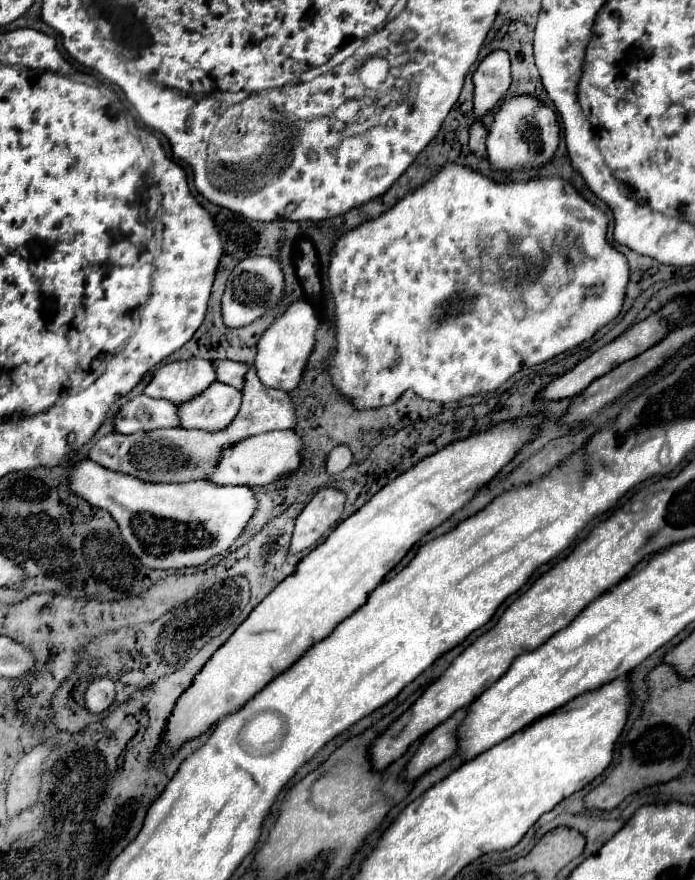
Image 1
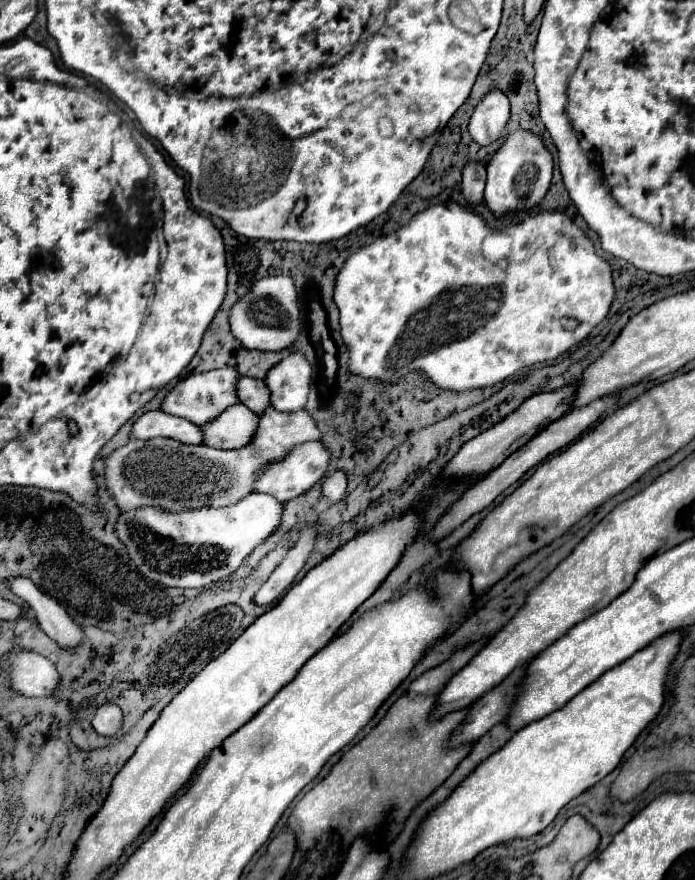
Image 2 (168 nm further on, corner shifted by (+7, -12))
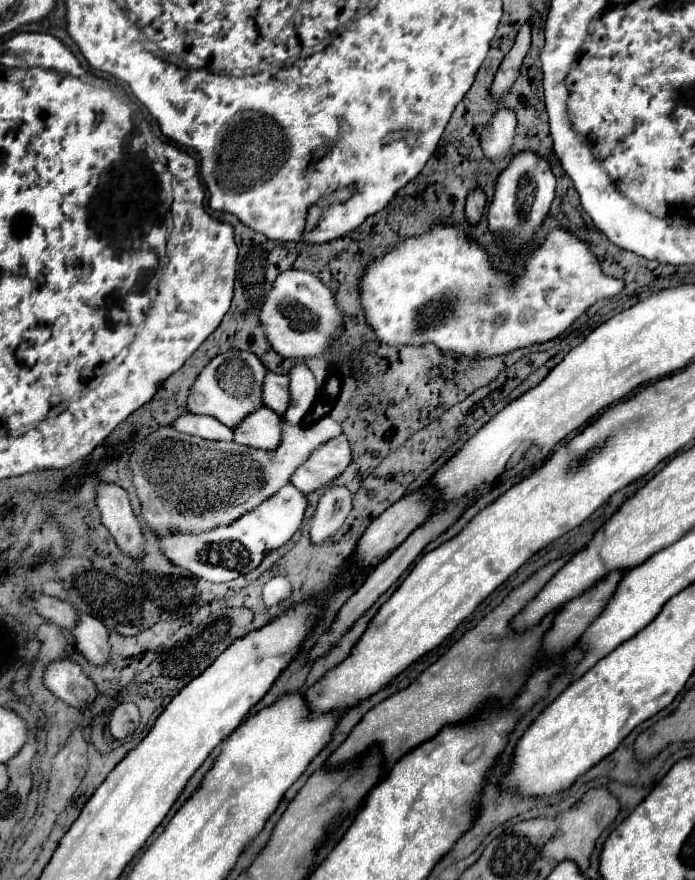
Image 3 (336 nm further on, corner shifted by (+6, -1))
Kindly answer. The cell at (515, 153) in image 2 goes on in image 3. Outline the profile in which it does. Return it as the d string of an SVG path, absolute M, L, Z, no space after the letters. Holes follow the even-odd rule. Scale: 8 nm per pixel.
M530 151L518 153L508 165L508 169L500 173L494 201L488 213L488 223L492 235L498 235L500 239L506 241L506 253L522 251L534 239L554 201L554 189L556 189L556 177L552 175L548 161Z

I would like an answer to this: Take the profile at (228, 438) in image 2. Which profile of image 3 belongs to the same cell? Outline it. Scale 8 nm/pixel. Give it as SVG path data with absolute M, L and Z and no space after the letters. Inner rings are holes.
M268 407L256 409L234 429L234 443L274 451L282 443L282 419Z

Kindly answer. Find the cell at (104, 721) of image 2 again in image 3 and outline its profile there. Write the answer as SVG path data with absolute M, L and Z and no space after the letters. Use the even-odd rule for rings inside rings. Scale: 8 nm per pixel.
M120 703L110 717L110 733L116 739L126 739L140 725L140 711L134 703Z

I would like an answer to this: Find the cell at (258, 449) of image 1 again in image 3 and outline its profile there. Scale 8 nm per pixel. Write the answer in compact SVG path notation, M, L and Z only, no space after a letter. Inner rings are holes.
M340 435L318 447L310 455L310 459L296 469L296 473L292 475L292 485L302 493L312 493L320 487L326 487L344 473L344 469L350 465L350 459L352 451L348 439L346 435Z

